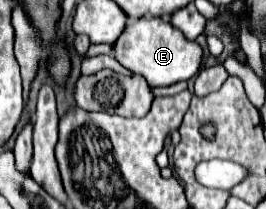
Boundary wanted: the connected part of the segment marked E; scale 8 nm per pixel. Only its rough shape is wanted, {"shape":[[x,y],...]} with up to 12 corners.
{"shape":[[154,17],[114,43],[126,69],[150,87],[192,79],[202,47]]}

